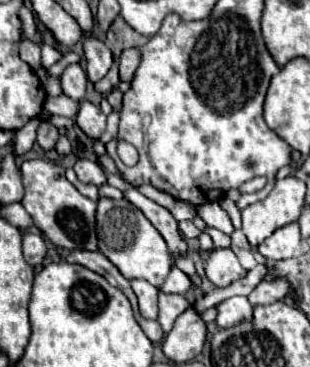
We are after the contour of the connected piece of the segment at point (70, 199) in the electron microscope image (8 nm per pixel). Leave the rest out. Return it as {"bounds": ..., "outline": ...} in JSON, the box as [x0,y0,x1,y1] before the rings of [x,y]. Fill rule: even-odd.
{"bounds":[21,159,99,251],"outline":[[[31,159],[21,165],[25,197],[21,205],[31,215],[33,225],[57,247],[63,249],[85,249],[85,251],[99,251],[97,249],[97,235],[95,235],[95,209],[97,203],[89,197],[81,195],[67,179],[65,169],[53,161],[45,159]]]}

